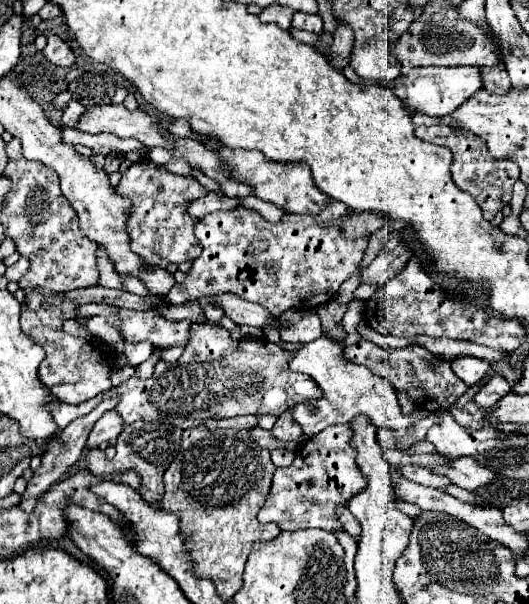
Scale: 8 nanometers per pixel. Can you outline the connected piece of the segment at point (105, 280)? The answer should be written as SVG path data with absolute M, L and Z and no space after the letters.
M98 247L98 269L100 269L100 285L102 287L124 289L120 275L114 271L114 265L110 263L110 259L102 247Z

